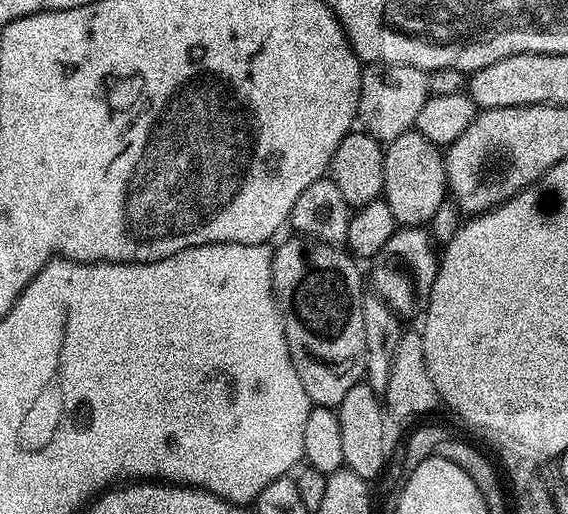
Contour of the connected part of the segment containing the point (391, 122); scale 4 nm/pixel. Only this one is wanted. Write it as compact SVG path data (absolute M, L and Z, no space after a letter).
M367 65L360 80L357 125L377 142L388 144L396 140L396 136L414 129L416 116L420 116L427 97L427 75L415 66Z

